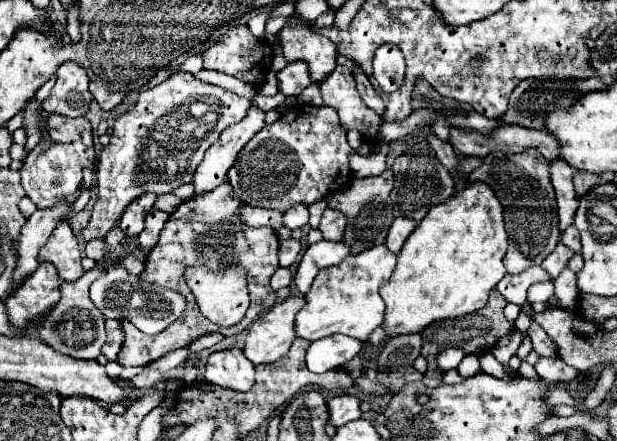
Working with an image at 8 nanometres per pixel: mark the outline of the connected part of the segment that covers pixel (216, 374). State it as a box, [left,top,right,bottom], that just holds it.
[206,349,254,391]

